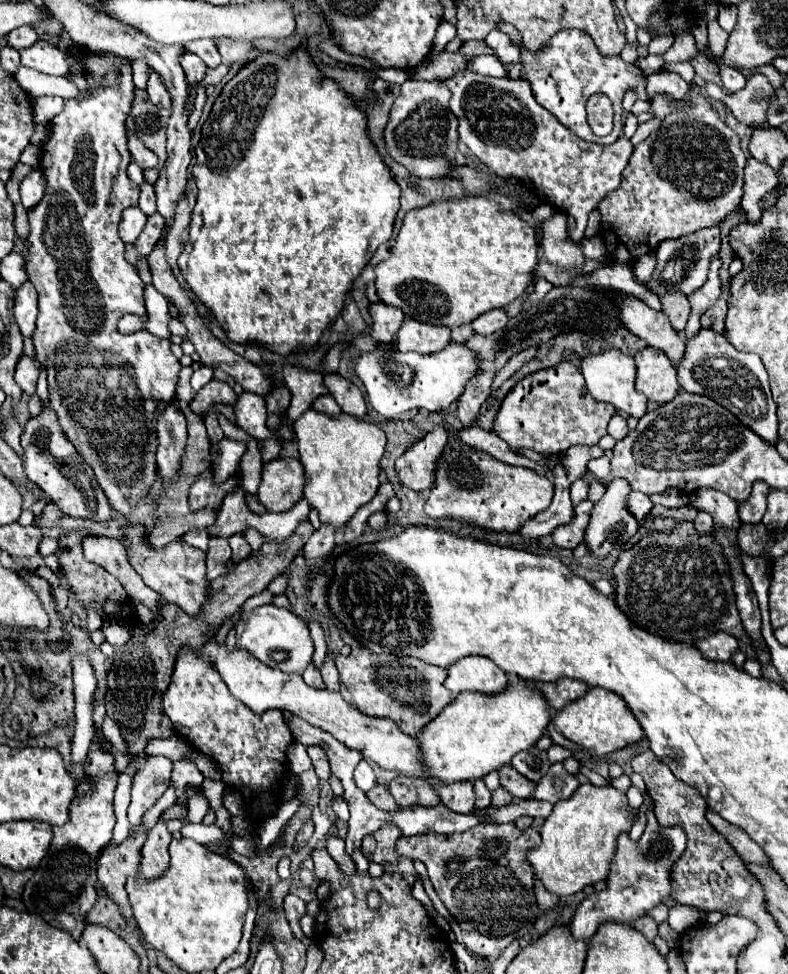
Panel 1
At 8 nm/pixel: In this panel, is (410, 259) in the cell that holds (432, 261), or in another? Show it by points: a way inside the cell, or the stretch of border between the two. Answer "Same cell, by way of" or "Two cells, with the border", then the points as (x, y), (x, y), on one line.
Same cell, by way of (421, 256)

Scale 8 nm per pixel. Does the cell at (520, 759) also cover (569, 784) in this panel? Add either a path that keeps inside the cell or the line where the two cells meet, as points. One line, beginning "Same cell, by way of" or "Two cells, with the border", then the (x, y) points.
Two cells, with the border (537, 784), (538, 781), (540, 781), (540, 779), (542, 779), (542, 777), (546, 775), (548, 769), (551, 767), (551, 764)

